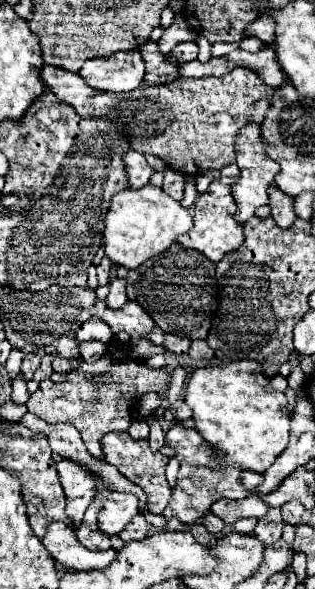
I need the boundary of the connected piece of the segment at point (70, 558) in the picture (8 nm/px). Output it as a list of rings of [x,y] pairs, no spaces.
[[[65,523],[49,525],[43,537],[43,545],[53,555],[53,559],[65,565],[67,569],[105,569],[117,557],[115,549],[91,551],[83,547],[75,535],[75,529]]]

